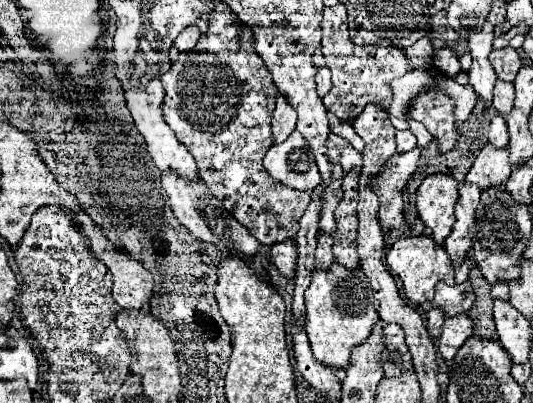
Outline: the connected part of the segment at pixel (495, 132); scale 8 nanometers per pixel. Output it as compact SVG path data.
M494 114L488 130L488 138L494 146L508 146L508 130L502 114Z

